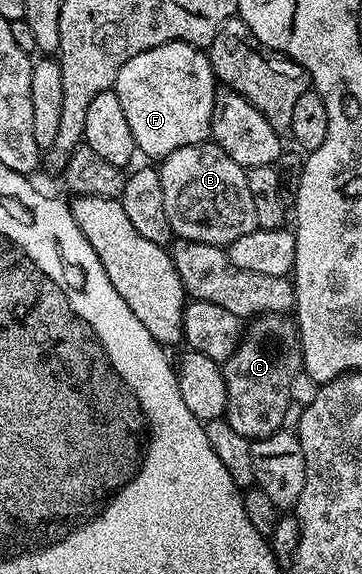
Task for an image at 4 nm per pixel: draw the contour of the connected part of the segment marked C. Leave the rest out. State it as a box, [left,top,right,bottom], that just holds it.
[224,312,302,442]

